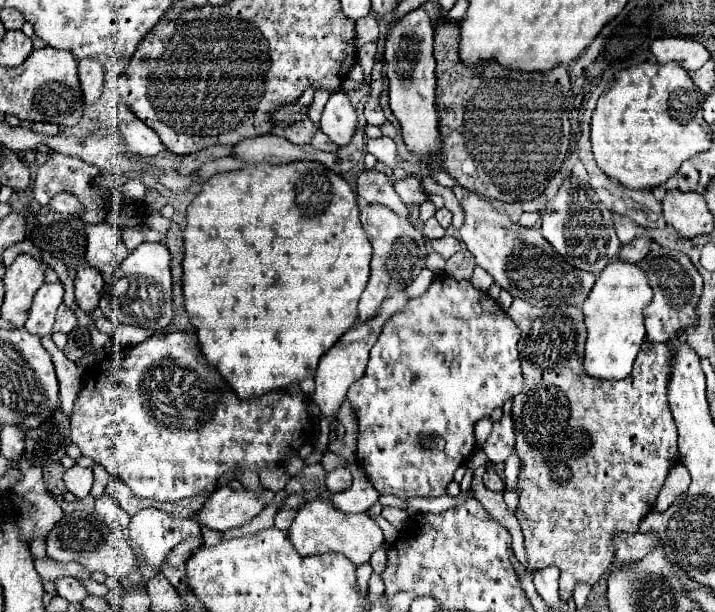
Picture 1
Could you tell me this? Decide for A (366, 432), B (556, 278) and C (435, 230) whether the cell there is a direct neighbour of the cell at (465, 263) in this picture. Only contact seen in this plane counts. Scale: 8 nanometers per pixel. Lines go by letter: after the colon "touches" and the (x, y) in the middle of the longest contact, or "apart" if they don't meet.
A: touches (453, 277)
B: touches (471, 253)
C: apart

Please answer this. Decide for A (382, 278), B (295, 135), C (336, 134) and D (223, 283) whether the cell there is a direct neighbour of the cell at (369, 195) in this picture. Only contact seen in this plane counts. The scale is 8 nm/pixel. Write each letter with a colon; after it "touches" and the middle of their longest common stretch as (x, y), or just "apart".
A: touches (389, 209)
B: apart
C: apart
D: touches (355, 192)

